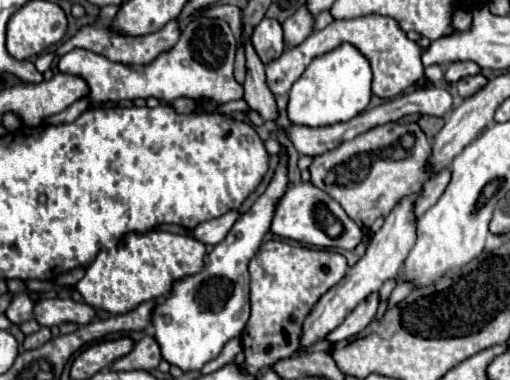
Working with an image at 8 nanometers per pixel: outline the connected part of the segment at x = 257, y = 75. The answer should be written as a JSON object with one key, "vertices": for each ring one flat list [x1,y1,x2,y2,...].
{"vertices":[[245,40,245,58,247,58,247,78,245,78,245,102,249,108,257,110,263,120,275,120,277,108,275,98,265,84,265,64,259,60,251,40]]}

